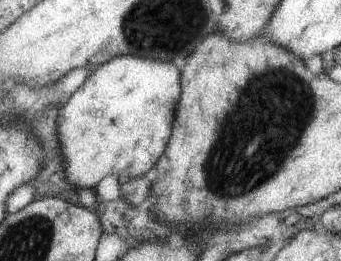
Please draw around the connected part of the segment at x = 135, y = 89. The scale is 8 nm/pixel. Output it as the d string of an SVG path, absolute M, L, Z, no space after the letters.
M114 56L107 62L92 69L86 79L72 92L72 95L57 109L56 123L58 123L58 141L60 141L59 149L62 157L62 169L65 175L65 181L70 183L73 189L94 189L100 179L104 179L107 175L117 175L121 181L137 178L138 176L146 176L151 174L158 158L164 153L167 139L172 129L172 120L175 116L175 107L179 98L180 84L179 72L170 62L159 62L148 58L139 58L136 56Z

